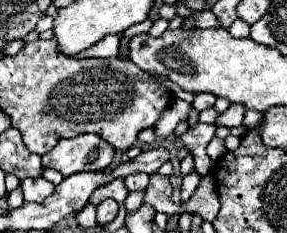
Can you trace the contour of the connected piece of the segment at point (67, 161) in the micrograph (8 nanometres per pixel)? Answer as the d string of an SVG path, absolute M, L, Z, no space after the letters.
M86 133L74 139L62 139L58 145L42 155L42 165L70 177L78 171L102 171L112 163L114 147L102 137Z

